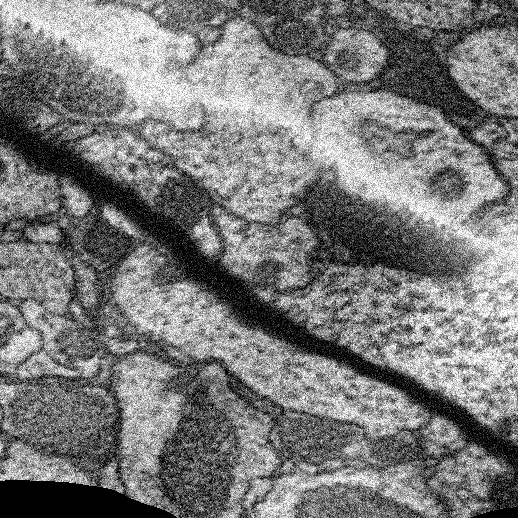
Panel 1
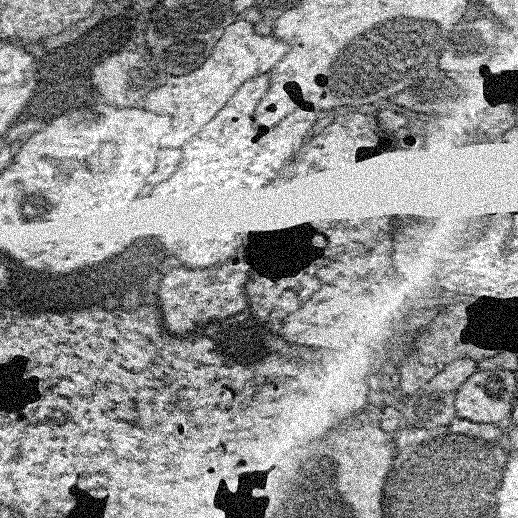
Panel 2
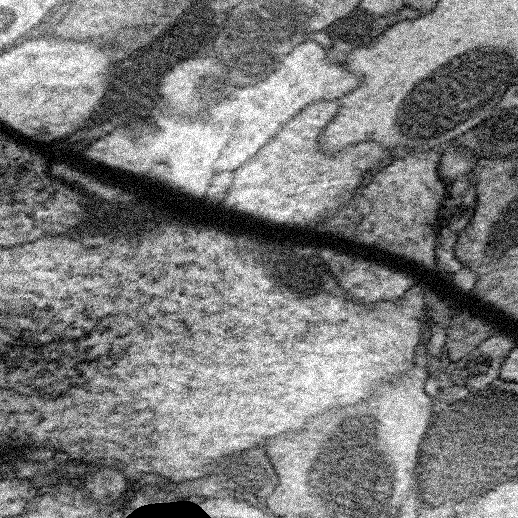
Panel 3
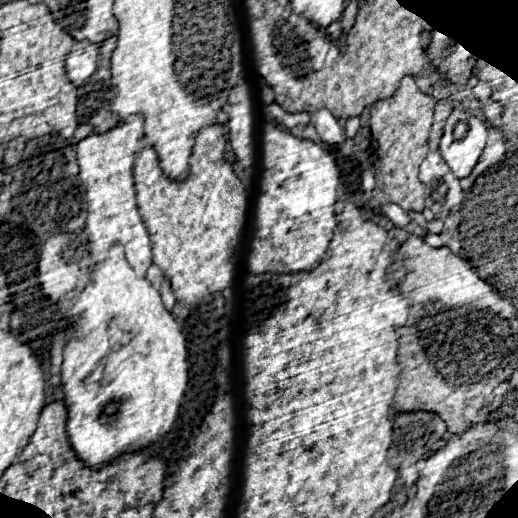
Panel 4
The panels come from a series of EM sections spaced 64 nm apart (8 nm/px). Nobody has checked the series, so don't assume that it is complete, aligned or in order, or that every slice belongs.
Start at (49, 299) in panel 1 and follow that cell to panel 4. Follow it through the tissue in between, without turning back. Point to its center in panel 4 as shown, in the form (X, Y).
(402, 124)

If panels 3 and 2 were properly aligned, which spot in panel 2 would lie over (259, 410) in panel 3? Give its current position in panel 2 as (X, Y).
(213, 481)

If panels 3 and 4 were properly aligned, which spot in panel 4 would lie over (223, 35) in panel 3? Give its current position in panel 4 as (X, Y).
(32, 221)

